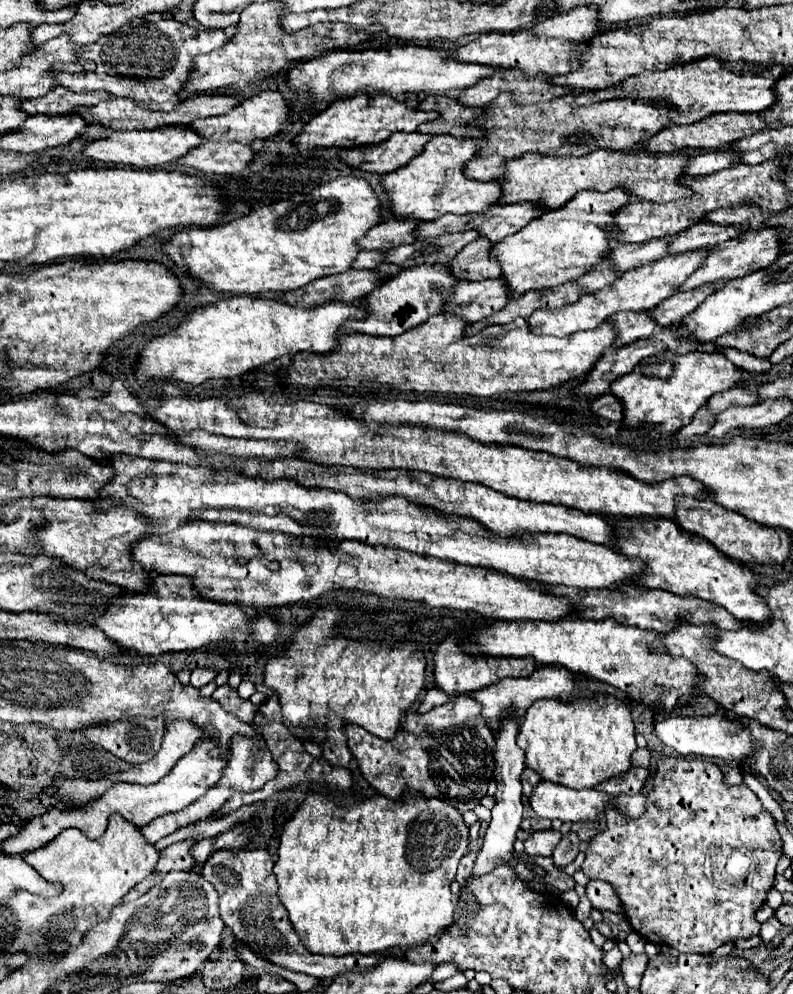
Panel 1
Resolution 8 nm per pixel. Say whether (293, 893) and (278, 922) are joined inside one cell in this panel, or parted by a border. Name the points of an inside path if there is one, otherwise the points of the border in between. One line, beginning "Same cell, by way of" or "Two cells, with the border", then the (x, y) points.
Two cells, with the border (275, 863), (273, 871), (277, 878), (278, 898), (288, 911), (290, 922), (306, 950), (315, 955), (332, 955), (337, 957), (351, 955)

